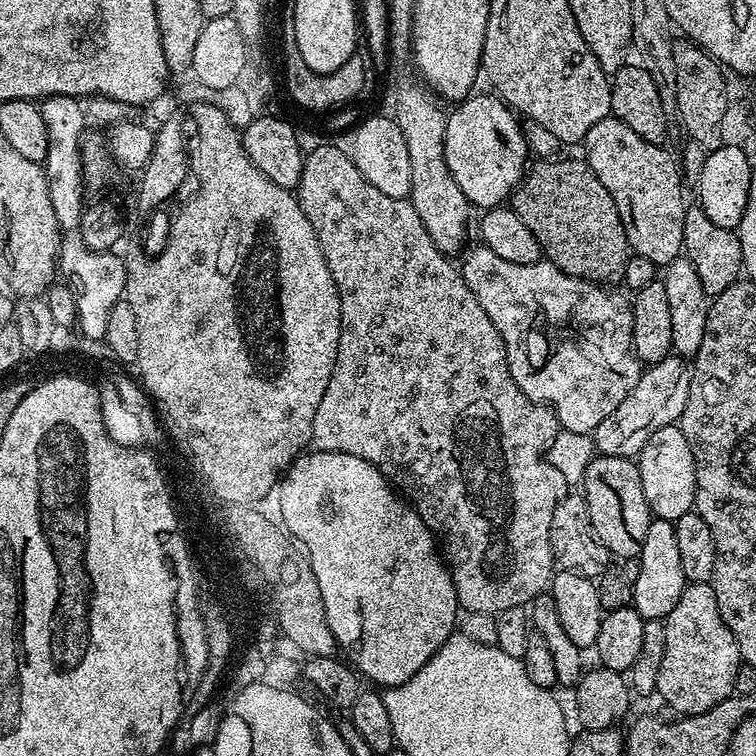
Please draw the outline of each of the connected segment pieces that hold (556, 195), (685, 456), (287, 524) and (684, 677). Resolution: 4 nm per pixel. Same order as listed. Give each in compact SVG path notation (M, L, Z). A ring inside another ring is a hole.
M537 159L527 169L526 175L519 184L516 191L510 197L510 207L522 222L530 229L530 234L538 238L538 246L543 259L549 264L558 266L566 274L574 278L582 278L591 284L601 286L612 286L623 281L626 262L630 255L626 230L622 226L622 218L618 214L618 206L614 206L614 198L610 198L610 190L598 182L594 170L590 170L587 159L564 160Z
M676 424L654 430L642 446L638 457L642 494L646 494L649 513L657 520L676 521L682 514L693 511L696 502L696 463L690 454L690 442Z
M310 450L301 453L281 477L276 492L280 494L281 517L279 516L279 519L289 536L302 545L304 552L308 555L308 560L312 563L325 606L326 622L336 639L337 649L341 653L345 652L343 655L347 663L351 664L365 681L373 680L374 683L381 684L381 686L376 686L384 690L397 688L402 682L414 678L414 674L418 674L418 670L422 670L422 666L430 662L432 655L454 635L458 628L458 605L452 573L443 555L438 551L437 537L424 525L415 507L401 499L397 489L372 463L345 452Z
M711 583L707 584L688 584L684 589L682 598L678 598L678 606L674 606L674 610L670 610L670 614L663 619L666 626L666 654L662 657L662 667L658 670L658 686L655 690L657 697L661 696L670 707L673 713L680 716L693 716L694 714L702 714L706 710L710 710L714 706L718 706L718 702L725 700L727 696L736 692L736 675L741 666L740 651L738 650L738 642L734 638L734 634L730 634L730 626L726 626L726 622L722 622L722 614L718 610L718 598L714 594Z

